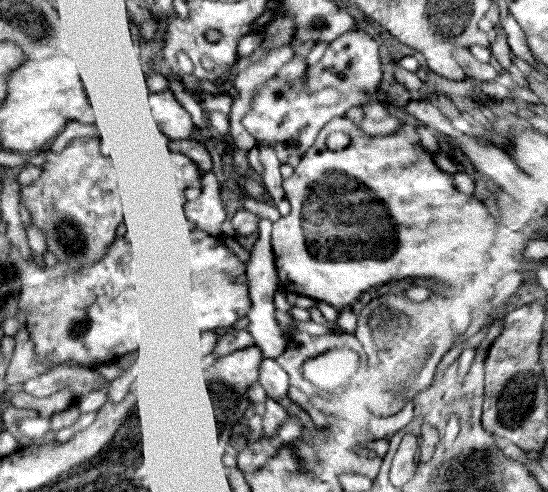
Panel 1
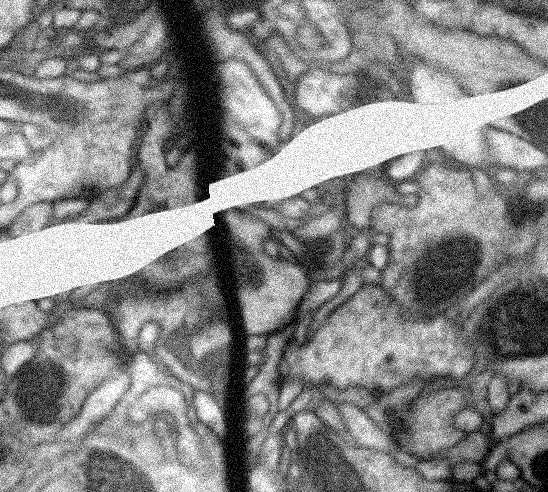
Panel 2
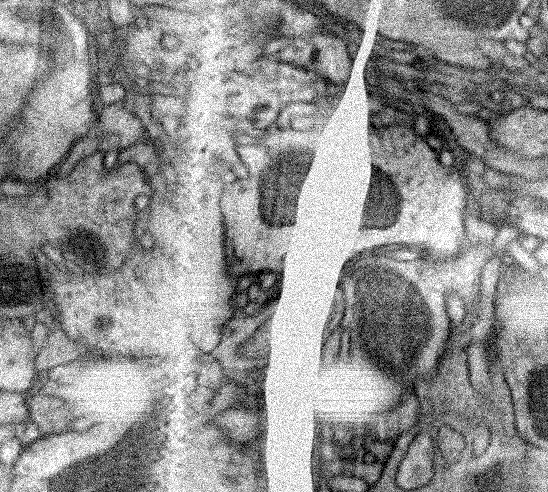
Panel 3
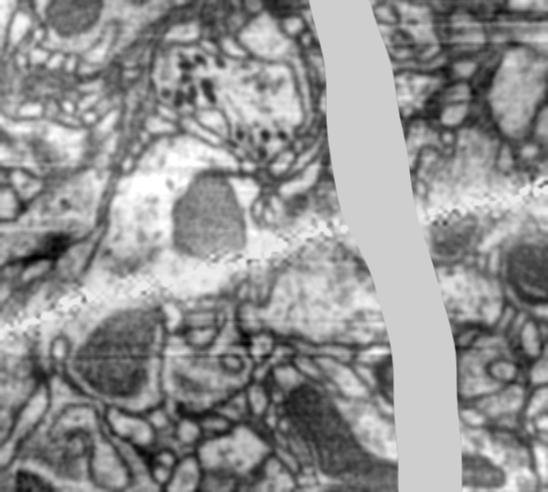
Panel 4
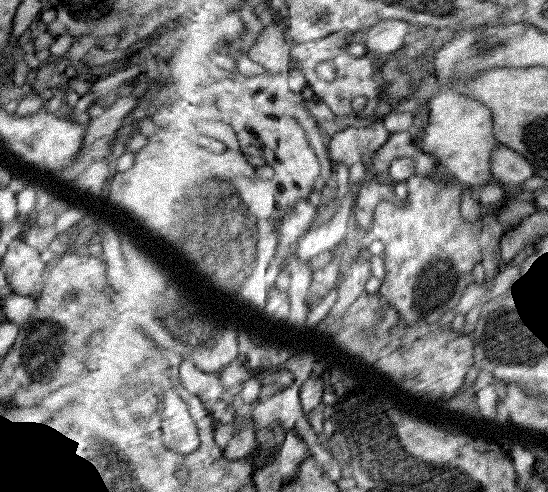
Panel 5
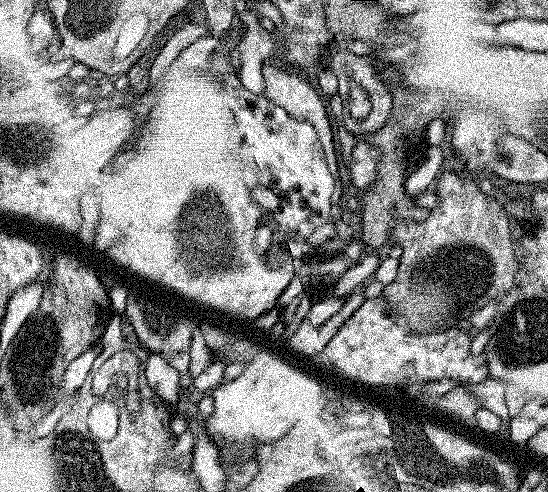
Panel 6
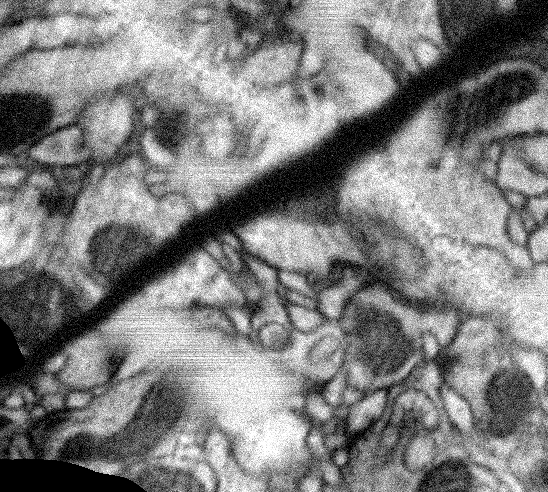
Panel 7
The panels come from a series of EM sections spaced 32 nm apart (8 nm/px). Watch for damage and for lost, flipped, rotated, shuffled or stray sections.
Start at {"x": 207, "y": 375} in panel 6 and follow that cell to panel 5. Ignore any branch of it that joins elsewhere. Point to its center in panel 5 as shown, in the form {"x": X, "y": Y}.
{"x": 250, "y": 390}

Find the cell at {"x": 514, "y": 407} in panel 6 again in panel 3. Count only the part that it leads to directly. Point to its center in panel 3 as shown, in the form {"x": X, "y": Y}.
{"x": 39, "y": 334}

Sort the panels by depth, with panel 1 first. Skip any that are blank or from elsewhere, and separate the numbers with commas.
1, 3, 5, 4, 2, 7, 6

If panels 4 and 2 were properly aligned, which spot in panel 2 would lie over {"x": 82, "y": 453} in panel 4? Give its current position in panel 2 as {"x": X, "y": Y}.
{"x": 168, "y": 437}

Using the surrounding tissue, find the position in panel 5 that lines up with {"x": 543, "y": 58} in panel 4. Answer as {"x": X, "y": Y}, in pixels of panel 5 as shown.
{"x": 476, "y": 105}

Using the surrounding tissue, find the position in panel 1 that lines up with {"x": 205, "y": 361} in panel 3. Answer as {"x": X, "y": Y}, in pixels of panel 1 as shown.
{"x": 270, "y": 369}

